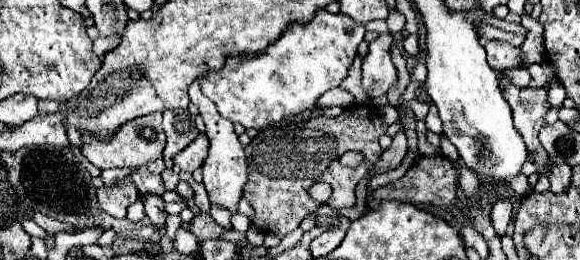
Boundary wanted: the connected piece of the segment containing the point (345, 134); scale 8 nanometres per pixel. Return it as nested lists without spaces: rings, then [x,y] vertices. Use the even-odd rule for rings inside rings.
[[[370,103],[350,105],[338,117],[316,117],[304,123],[292,125],[272,125],[252,139],[246,147],[248,159],[248,183],[244,189],[246,201],[254,207],[254,225],[264,233],[276,233],[278,237],[294,231],[304,217],[316,213],[320,203],[308,197],[308,189],[316,181],[326,181],[332,185],[334,193],[328,199],[330,207],[354,207],[356,195],[354,189],[366,173],[378,163],[382,155],[382,147],[378,145],[378,137],[388,129],[378,107]],[[346,151],[358,151],[364,155],[360,167],[344,167],[340,163],[340,155]]]

